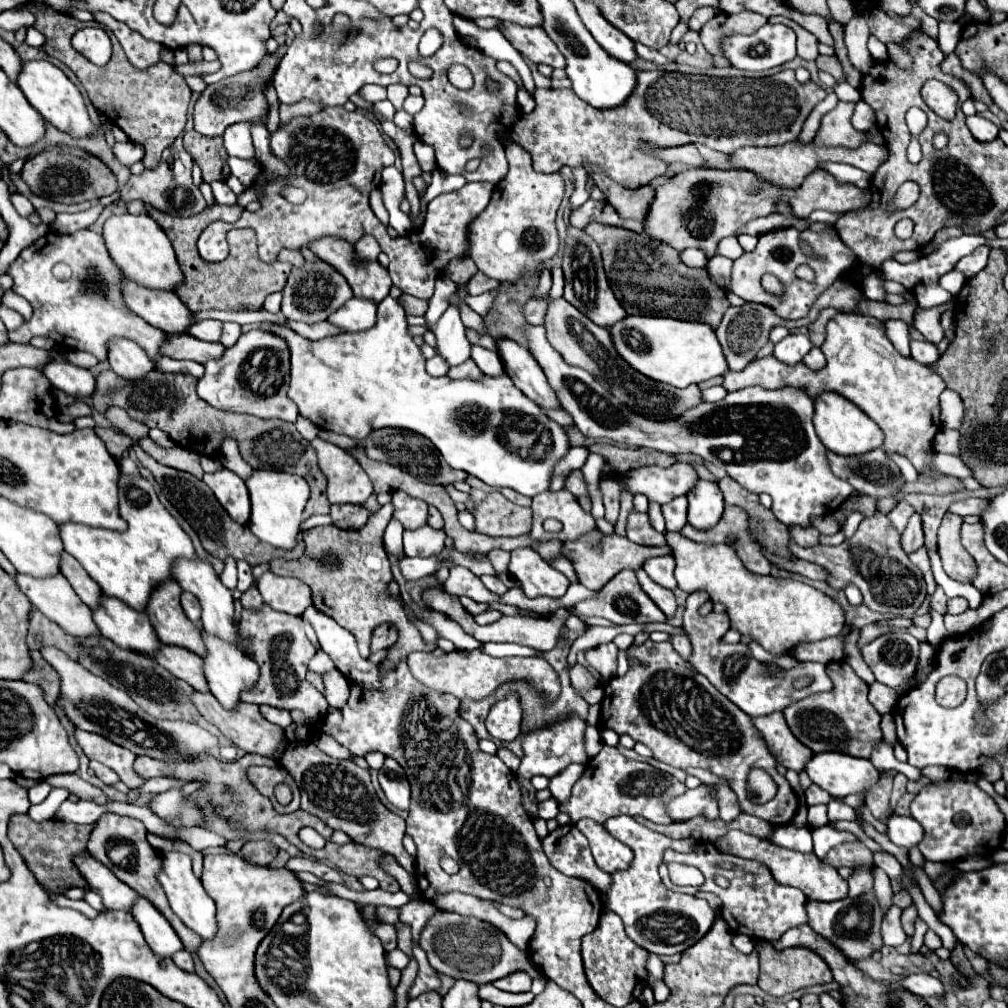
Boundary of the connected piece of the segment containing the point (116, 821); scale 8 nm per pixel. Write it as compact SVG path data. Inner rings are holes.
M104 813L98 823L94 825L92 833L90 833L90 839L88 839L88 851L94 853L94 857L104 863L120 881L124 881L126 885L130 885L134 891L138 891L142 897L150 899L158 909L160 913L170 921L170 925L174 927L174 931L178 933L178 937L182 939L184 947L190 951L190 953L196 953L198 951L198 945L200 945L200 937L194 935L194 931L186 929L186 925L172 913L168 901L166 901L166 895L164 895L164 889L160 887L160 883L156 881L156 873L160 871L160 859L158 859L158 853L156 849L146 841L146 827L138 821L138 819L132 819L132 817L120 817L120 815L114 815L114 813ZM112 845L122 845L122 859L110 859L108 857L108 849L112 849Z

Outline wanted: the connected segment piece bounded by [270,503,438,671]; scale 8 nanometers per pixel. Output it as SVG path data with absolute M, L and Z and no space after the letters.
M386 503L378 513L374 513L362 529L338 529L336 525L314 527L304 531L302 539L306 543L306 551L296 561L270 561L270 571L276 575L298 577L312 589L312 603L318 611L332 617L338 625L348 629L356 641L362 657L370 657L370 635L374 627L382 625L382 621L390 621L398 627L398 641L390 649L386 661L382 661L382 669L390 669L394 663L406 659L412 651L434 651L436 643L426 643L414 623L404 613L404 607L398 599L388 593L388 583L392 581L390 561L386 551L382 549L382 537L388 521L392 519L394 505Z

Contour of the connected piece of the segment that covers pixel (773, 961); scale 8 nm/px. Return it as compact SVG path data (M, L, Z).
M760 941L760 943L756 943L756 953L758 953L758 959L760 959L758 987L762 991L774 995L774 997L784 997L784 995L794 993L802 987L830 983L834 979L826 961L822 961L822 957L818 957L818 953L814 953L812 949L806 949L806 947L790 947L790 949L776 951L770 943Z

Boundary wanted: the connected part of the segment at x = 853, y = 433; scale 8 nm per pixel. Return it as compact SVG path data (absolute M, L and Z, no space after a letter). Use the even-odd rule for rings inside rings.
M834 391L818 393L818 397L814 399L814 427L820 441L838 455L860 455L878 449L884 443L882 429L866 413L862 413L860 407Z

